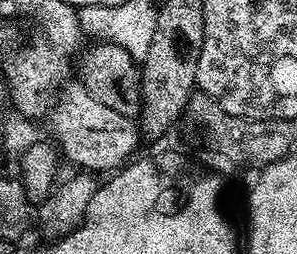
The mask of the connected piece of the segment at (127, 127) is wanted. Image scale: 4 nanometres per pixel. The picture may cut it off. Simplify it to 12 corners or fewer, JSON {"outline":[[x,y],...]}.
{"outline":[[85,86],[48,115],[61,157],[114,172],[135,157],[139,127]]}

